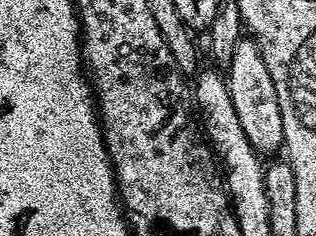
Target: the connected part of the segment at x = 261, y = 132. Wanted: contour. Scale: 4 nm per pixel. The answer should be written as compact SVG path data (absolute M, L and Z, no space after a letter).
M241 36L234 48L233 59L226 66L226 81L230 92L230 101L234 103L234 112L238 112L238 124L242 124L242 132L250 140L250 144L260 156L278 151L284 144L284 129L282 128L282 112L278 104L278 92L274 88L274 80L270 80L270 71L266 69L266 60L262 60L262 52L258 44L250 36Z

